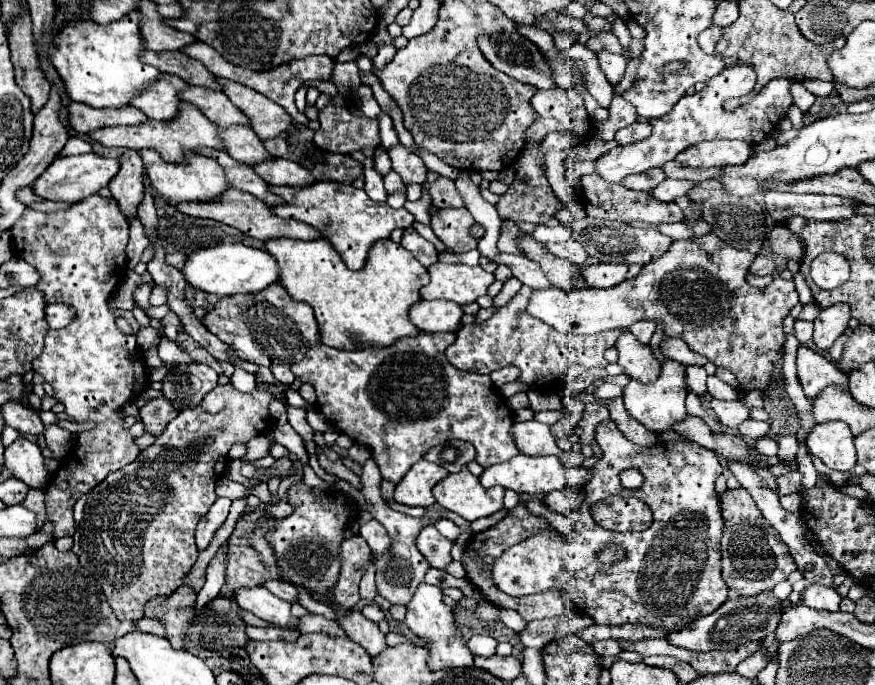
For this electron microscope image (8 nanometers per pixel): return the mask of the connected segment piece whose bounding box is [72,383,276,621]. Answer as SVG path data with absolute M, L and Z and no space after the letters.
M230 383L212 389L206 399L194 407L182 411L176 419L166 425L156 441L144 449L138 459L114 473L110 473L100 485L82 495L74 505L74 545L72 553L78 555L82 567L90 571L102 585L102 591L112 607L114 615L122 619L140 619L144 603L162 593L160 587L176 591L182 577L196 563L194 559L194 529L202 515L216 501L216 477L218 461L228 459L228 451L234 443L248 443L252 437L262 435L270 427L270 403L276 397L268 389L254 389L250 393L236 391Z

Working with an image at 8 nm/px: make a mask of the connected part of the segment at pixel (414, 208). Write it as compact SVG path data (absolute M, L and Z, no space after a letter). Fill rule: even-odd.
M428 171L426 181L422 183L422 197L420 197L418 201L406 201L406 205L404 205L404 207L416 217L418 223L426 223L426 225L430 225L428 209L430 209L430 205L432 205L432 199L430 199L430 193L428 193L428 185L430 185L432 181L436 181L436 179L438 179L438 173Z

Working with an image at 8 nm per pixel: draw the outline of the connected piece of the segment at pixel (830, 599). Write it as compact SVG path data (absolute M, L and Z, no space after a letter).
M808 585L802 593L802 603L812 609L824 609L824 611L840 611L842 597L828 587L822 585Z

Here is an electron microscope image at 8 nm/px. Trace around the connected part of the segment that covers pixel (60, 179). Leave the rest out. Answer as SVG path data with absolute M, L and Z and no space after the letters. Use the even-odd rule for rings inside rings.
M96 153L60 157L60 159L56 159L56 161L34 181L32 189L34 189L34 193L40 195L42 199L78 203L78 201L86 199L88 195L94 195L94 193L98 193L102 187L106 187L106 185L116 177L118 171L120 171L118 159L100 157L100 155L96 155Z

